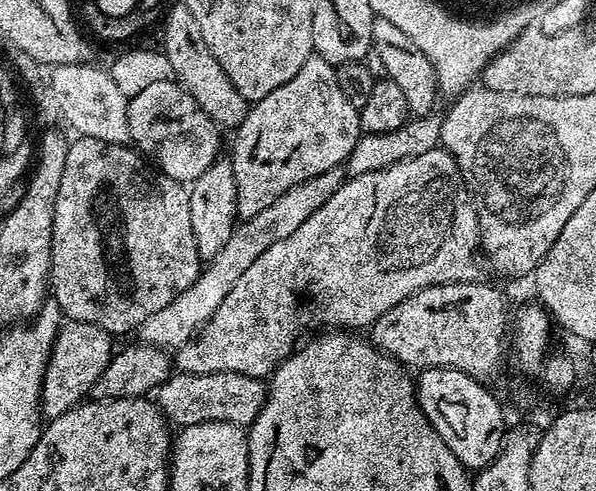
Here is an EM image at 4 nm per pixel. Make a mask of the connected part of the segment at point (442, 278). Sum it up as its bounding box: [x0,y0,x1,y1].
[174,146,479,376]

